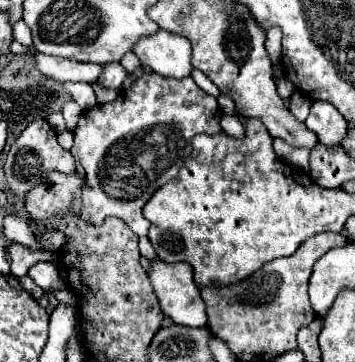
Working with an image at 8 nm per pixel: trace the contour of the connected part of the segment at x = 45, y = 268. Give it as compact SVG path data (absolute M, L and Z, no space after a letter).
M37 262L35 266L29 268L29 276L45 292L67 288L67 282L63 280L63 268L57 262Z

